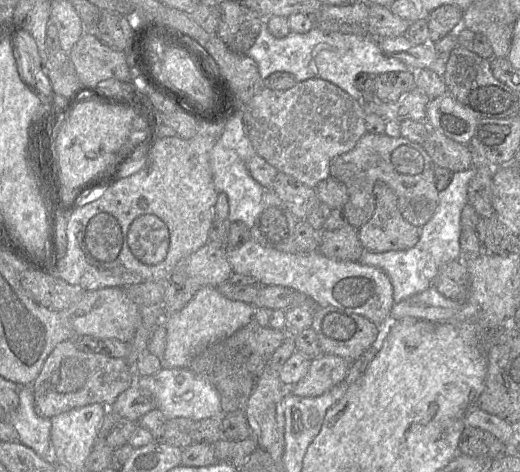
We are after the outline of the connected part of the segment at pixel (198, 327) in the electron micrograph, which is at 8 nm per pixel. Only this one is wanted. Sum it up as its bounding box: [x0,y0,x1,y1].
[161,286,254,368]

